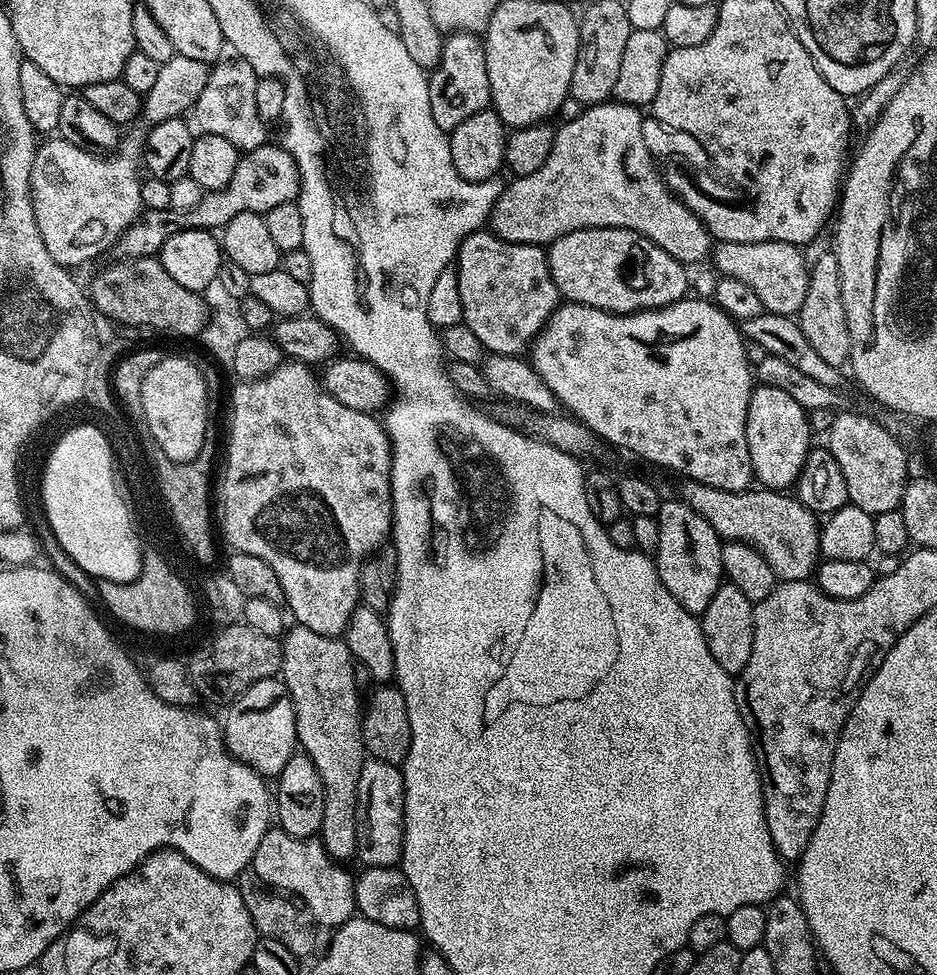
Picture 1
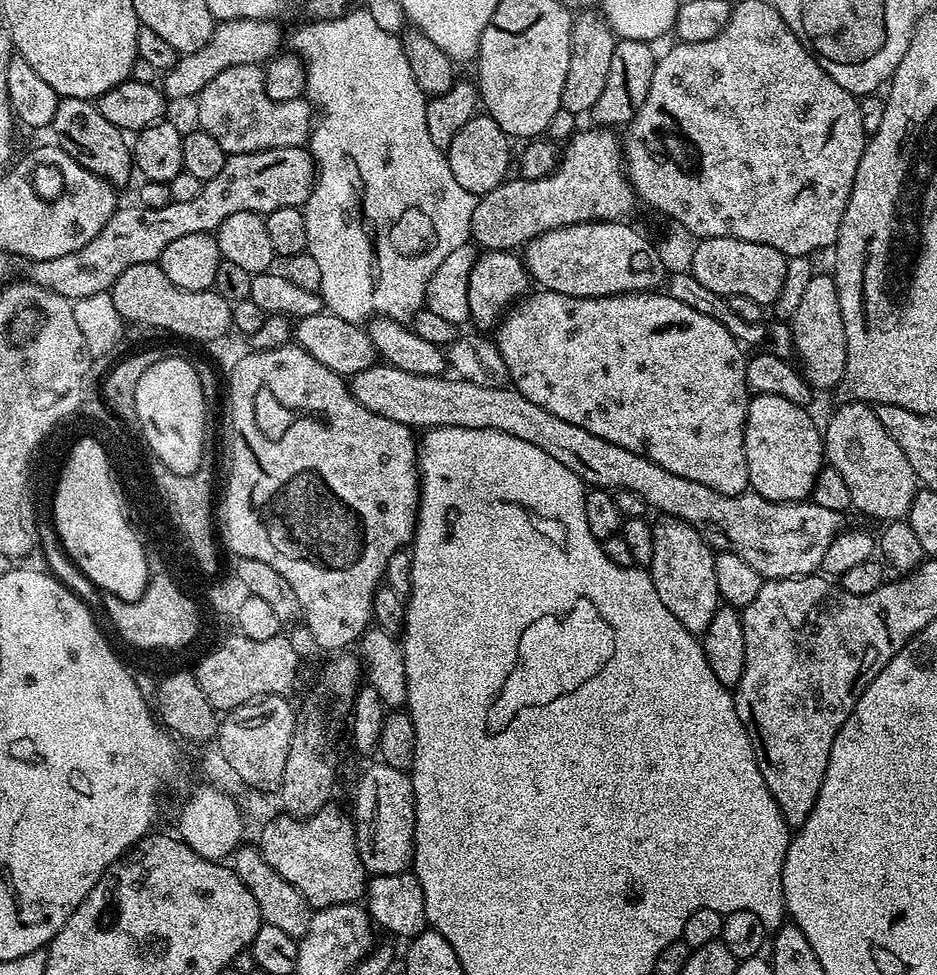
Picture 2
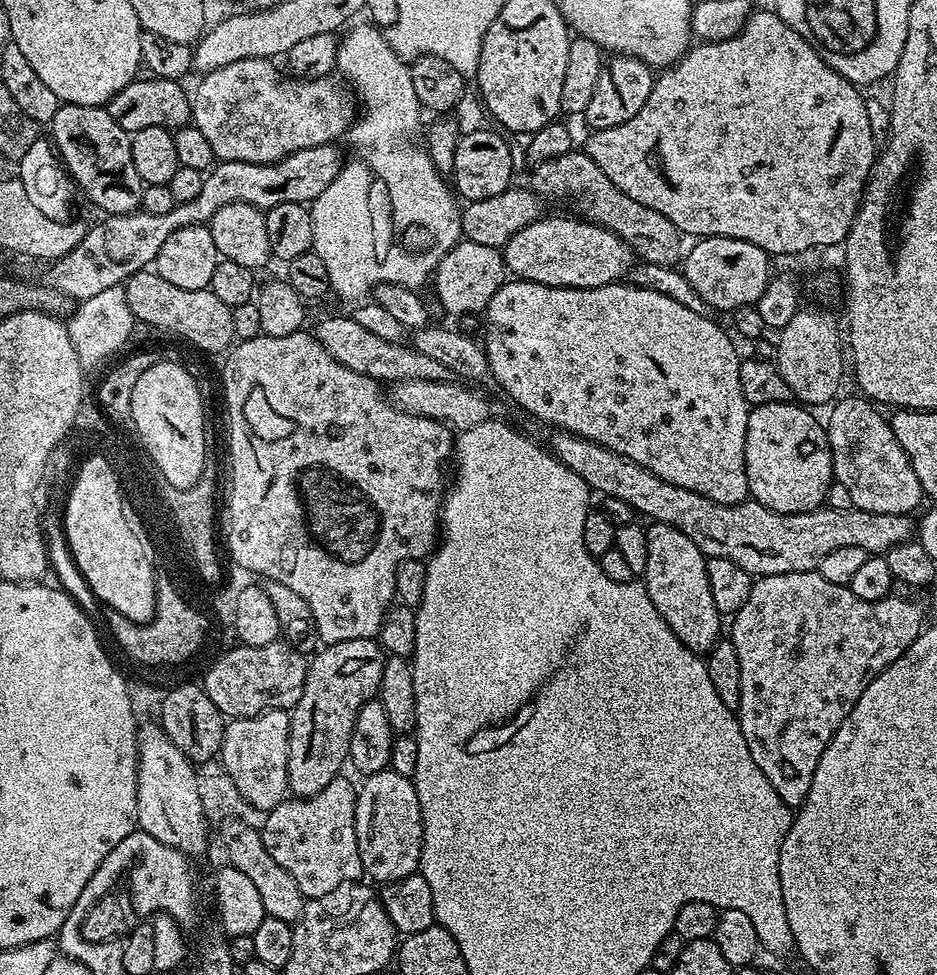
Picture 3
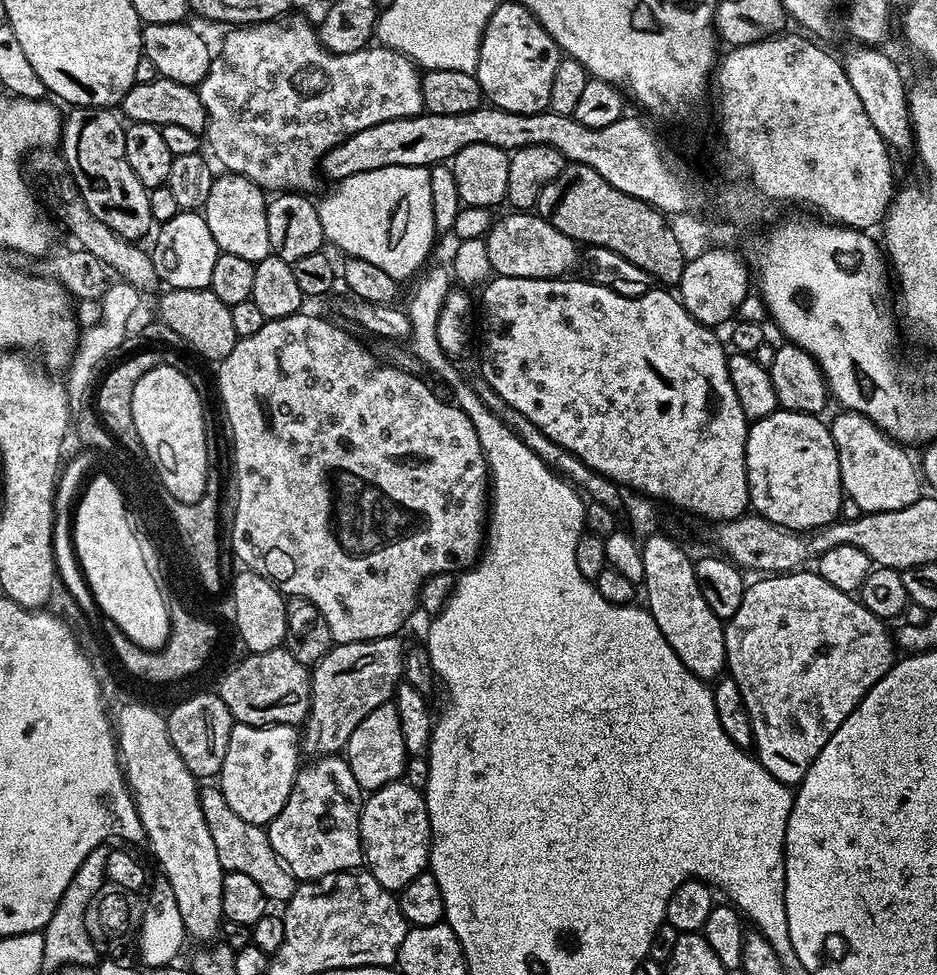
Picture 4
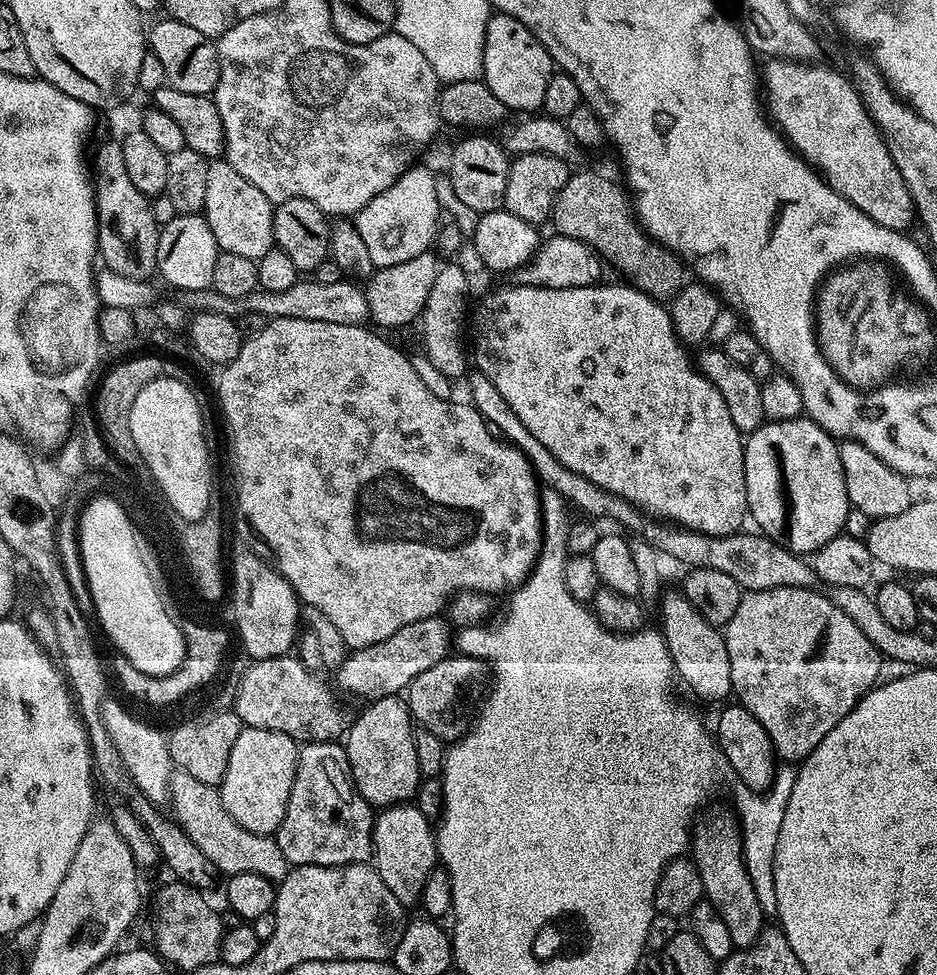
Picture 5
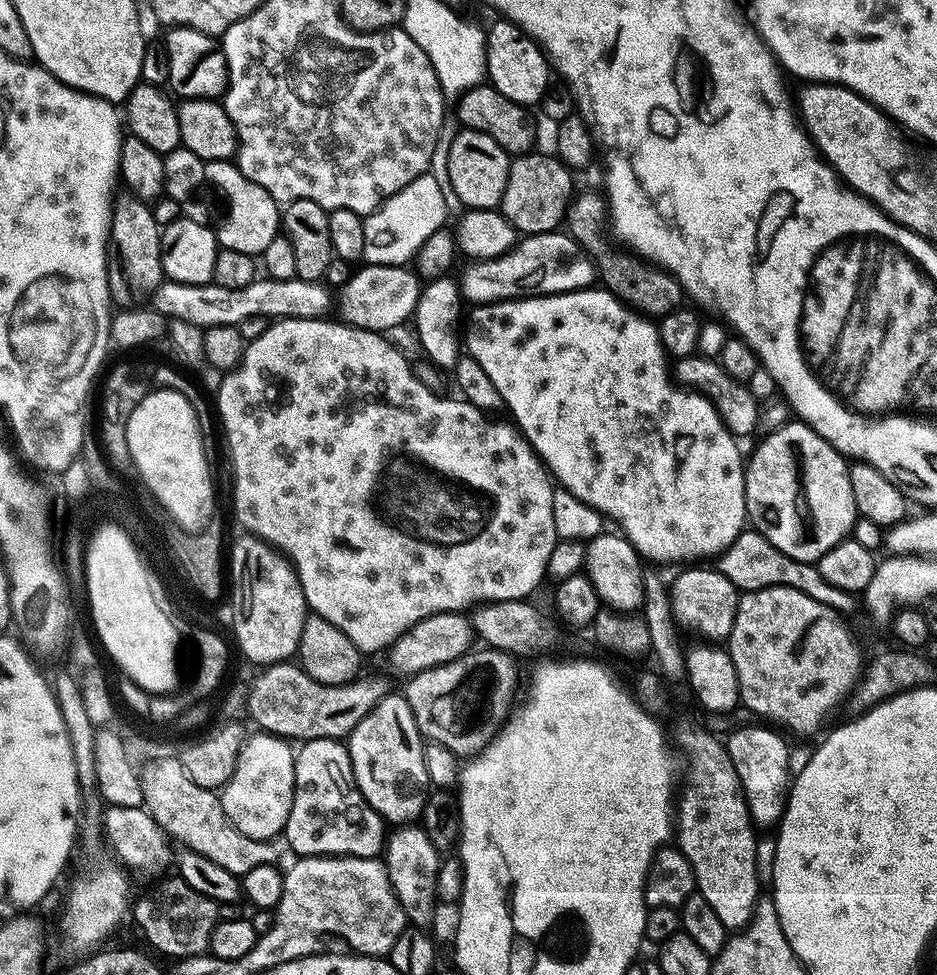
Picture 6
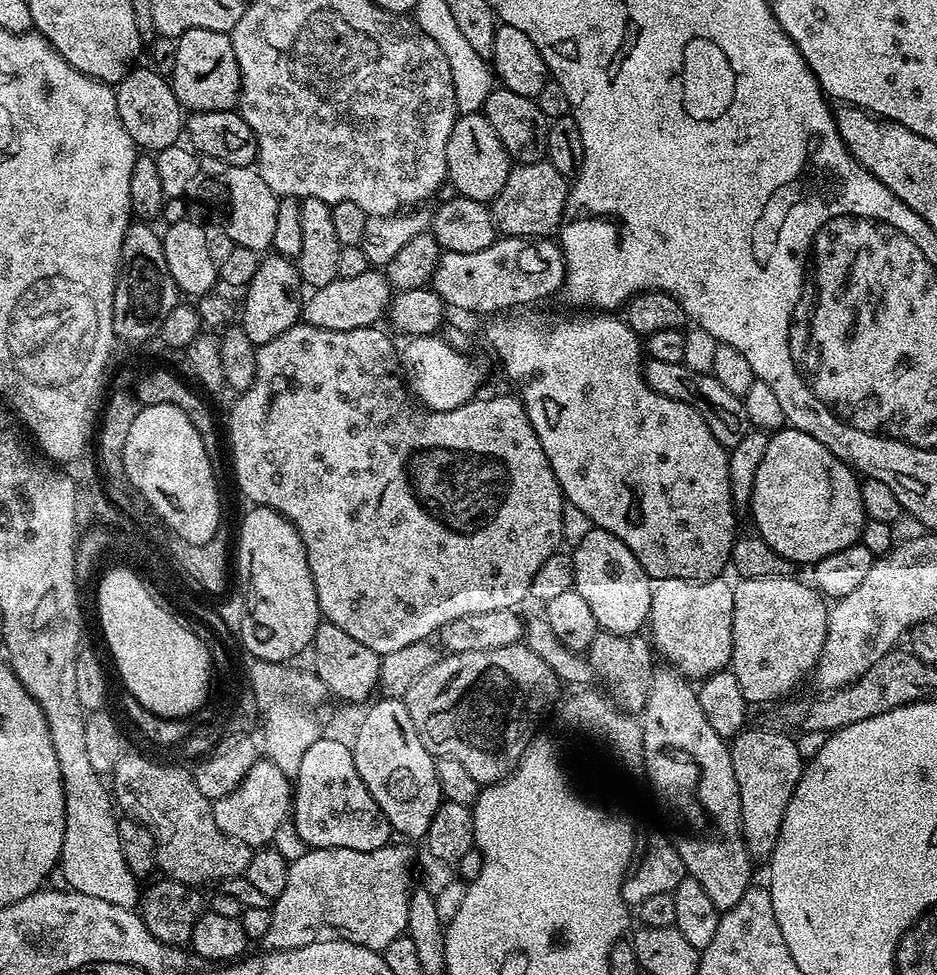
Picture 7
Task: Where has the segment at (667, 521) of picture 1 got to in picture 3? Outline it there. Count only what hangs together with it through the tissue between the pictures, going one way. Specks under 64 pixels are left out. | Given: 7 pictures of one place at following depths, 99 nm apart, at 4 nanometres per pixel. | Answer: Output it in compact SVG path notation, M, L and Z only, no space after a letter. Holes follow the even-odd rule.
M655 522L647 525L648 545L646 546L646 570L642 574L644 589L648 591L654 610L674 630L676 637L697 654L711 652L712 645L721 635L722 617L714 606L714 597L710 594L710 578L706 578L708 565L704 553L674 526Z

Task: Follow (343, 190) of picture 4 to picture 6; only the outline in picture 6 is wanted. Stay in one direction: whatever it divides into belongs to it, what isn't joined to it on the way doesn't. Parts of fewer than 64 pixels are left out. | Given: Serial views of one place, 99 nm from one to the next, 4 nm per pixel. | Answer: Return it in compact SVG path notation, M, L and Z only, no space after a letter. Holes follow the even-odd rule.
M429 174L414 178L410 186L402 186L402 190L395 192L379 208L363 217L365 228L363 259L368 262L395 262L397 265L407 265L426 242L426 238L445 227L444 219L449 219L449 216L437 180Z

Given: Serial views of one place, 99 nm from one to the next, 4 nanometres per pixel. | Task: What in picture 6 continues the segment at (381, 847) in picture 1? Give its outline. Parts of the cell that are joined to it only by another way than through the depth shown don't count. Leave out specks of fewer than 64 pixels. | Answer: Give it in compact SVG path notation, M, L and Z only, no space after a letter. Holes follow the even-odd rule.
M402 826L393 832L387 837L384 851L390 886L402 906L405 921L414 928L431 929L438 905L436 879L442 863L441 855L427 838L423 827Z

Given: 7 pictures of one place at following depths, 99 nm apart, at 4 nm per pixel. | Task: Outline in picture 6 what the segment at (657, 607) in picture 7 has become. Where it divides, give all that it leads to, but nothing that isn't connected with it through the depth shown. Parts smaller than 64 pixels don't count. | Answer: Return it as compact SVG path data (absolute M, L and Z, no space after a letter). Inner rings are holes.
M688 566L677 571L680 573L677 574L676 581L670 584L672 618L685 633L688 631L701 636L704 639L701 641L724 642L734 626L738 591L730 578L715 567L708 567L712 566Z

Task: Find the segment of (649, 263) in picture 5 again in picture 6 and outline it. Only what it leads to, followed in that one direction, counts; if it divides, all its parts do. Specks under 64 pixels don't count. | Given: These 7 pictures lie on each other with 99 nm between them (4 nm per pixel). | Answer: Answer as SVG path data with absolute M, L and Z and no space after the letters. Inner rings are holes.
M584 192L581 196L579 193L573 199L566 217L566 231L592 257L599 283L607 291L613 292L624 305L645 318L659 318L681 308L685 303L686 293L674 276L634 254L627 254L622 250L615 252L608 248L600 234L600 226L606 220L606 200L597 192Z

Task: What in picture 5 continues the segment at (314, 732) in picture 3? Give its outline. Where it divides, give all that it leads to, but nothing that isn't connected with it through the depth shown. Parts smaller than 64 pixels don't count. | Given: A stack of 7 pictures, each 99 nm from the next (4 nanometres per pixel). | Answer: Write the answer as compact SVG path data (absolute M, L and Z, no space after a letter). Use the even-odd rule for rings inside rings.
M440 616L422 618L422 622L402 626L402 630L398 630L398 634L390 634L386 642L349 651L334 673L335 687L348 696L356 695L363 702L394 696L403 693L409 682L422 674L422 670L438 666L438 662L448 657L453 648L454 632L447 619Z

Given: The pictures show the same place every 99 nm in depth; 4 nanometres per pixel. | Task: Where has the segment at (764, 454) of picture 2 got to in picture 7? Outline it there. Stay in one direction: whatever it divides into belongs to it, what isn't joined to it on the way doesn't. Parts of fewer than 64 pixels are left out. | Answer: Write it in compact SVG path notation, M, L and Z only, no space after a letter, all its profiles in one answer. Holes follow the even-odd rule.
M785 426L768 437L766 454L752 491L755 531L777 553L793 564L814 566L826 554L857 543L866 517L857 473L802 430Z

